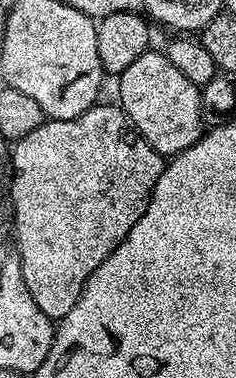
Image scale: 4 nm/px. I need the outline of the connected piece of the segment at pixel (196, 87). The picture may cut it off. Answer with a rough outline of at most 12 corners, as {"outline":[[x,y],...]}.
{"outline":[[162,50],[118,76],[118,106],[158,155],[205,134],[200,84]]}

